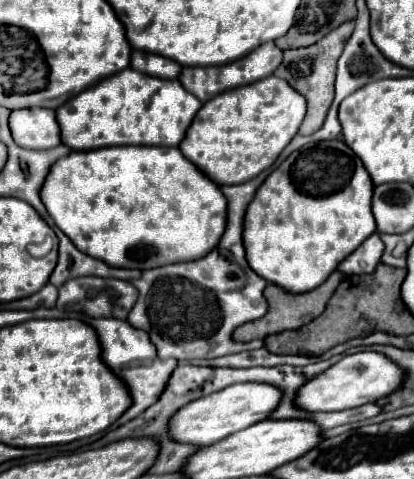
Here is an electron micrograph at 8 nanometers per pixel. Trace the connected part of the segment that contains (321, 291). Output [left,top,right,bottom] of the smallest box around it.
[234,271,344,341]

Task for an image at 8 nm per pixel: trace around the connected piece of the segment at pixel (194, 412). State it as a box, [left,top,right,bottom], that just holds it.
[170,383,282,447]

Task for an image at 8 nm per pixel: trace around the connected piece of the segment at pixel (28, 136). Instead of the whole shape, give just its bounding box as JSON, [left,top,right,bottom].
[10,109,62,149]

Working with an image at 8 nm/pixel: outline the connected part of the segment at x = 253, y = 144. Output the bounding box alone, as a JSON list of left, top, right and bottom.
[180,77,306,185]

